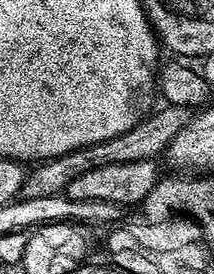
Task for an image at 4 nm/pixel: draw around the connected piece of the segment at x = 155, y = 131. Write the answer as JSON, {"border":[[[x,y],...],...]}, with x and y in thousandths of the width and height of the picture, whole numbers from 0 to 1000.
{"border":[[[752,383],[734,416],[696,412],[659,431],[654,449],[514,511],[477,511],[458,526],[388,533],[360,547],[332,547],[322,562],[294,562],[266,577],[229,577],[201,599],[168,599],[126,624],[112,668],[89,701],[107,734],[196,730],[196,715],[294,712],[313,697],[327,657],[364,657],[402,628],[439,628],[439,613],[477,613],[495,599],[579,599],[589,591],[687,591],[729,584],[780,551],[785,529],[888,453],[907,427],[902,391]]]}

